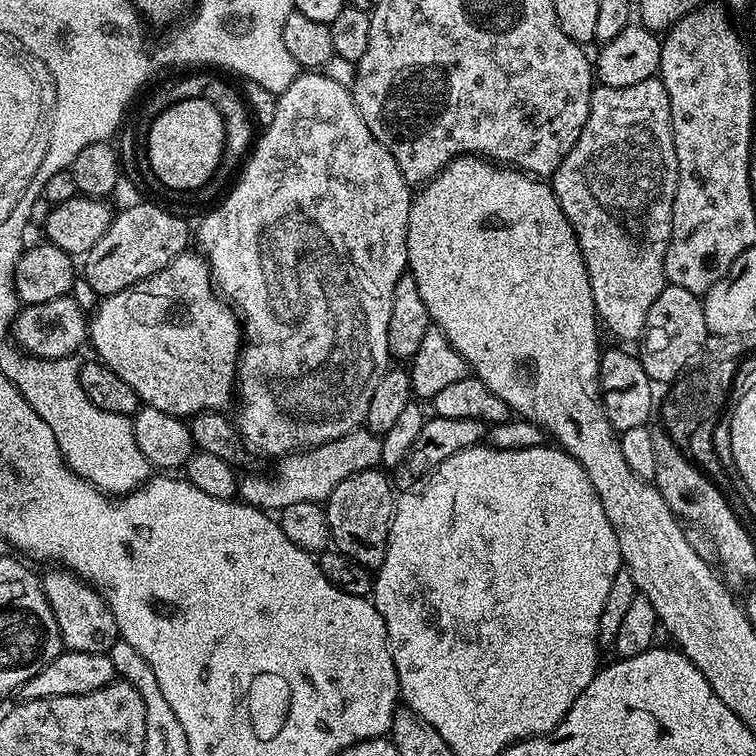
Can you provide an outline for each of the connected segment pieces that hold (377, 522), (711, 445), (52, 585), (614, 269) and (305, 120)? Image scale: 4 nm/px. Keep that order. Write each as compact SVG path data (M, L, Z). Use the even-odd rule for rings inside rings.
M380 468L350 474L346 482L338 482L328 495L324 513L330 522L330 534L335 551L346 554L362 566L379 570L386 558L388 531L392 525L394 484L383 476Z
M711 348L667 385L665 392L668 393L665 394L664 401L661 404L659 401L658 404L658 420L660 416L659 423L686 454L686 458L699 467L714 486L728 490L733 477L730 475L729 465L724 465L716 453L716 427L720 424L720 415L723 412L725 415L726 405L729 403L728 391L732 388L732 379L737 379L742 355L736 348Z
M59 566L53 567L51 570L53 572L43 573L42 583L46 602L50 602L50 610L54 614L54 622L58 622L61 645L69 652L109 653L116 643L120 631L108 603L91 584L81 580L72 572Z
M653 78L646 82L637 82L635 86L593 87L590 114L586 118L586 126L582 126L570 154L566 154L566 158L562 158L558 170L552 173L550 183L553 194L556 195L558 202L562 206L562 214L566 214L566 218L578 238L578 246L582 250L582 258L586 262L586 270L590 278L590 290L594 298L599 323L603 327L605 324L620 340L639 341L644 334L646 314L650 314L650 306L654 306L654 298L658 298L658 294L662 294L666 283L664 279L664 259L666 258L666 246L670 242L674 194L678 190L678 158L676 157L674 138L672 137L670 98L666 94L666 86L663 82L659 78Z
M316 70L305 71L296 77L296 81L286 91L279 93L274 122L270 122L270 126L259 133L239 173L240 181L238 176L231 185L232 193L230 188L227 195L215 205L217 208L206 213L200 224L198 248L208 262L212 283L222 293L223 299L242 317L242 336L246 343L238 361L240 417L235 417L234 423L240 439L253 453L261 452L262 455L273 458L298 452L302 448L316 448L326 442L334 442L367 421L374 390L390 368L386 330L390 322L390 302L394 302L394 285L398 283L398 278L406 274L408 267L406 238L414 199L413 189L402 170L398 170L398 162L394 162L390 150L386 150L386 146L382 146L382 142L370 134L370 126L362 122L362 114L358 114L358 106L352 100L351 91L324 75L328 74Z

